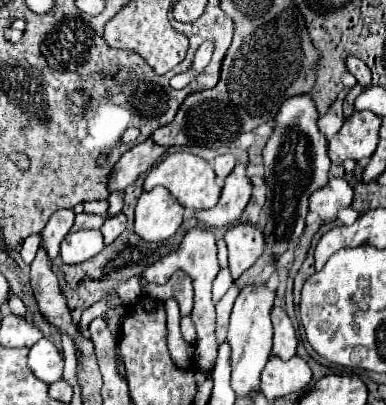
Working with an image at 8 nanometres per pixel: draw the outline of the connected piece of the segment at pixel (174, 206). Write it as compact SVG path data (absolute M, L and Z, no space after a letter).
M157 186L151 192L143 192L135 206L135 234L147 242L167 240L181 226L183 214L183 206L169 190Z

